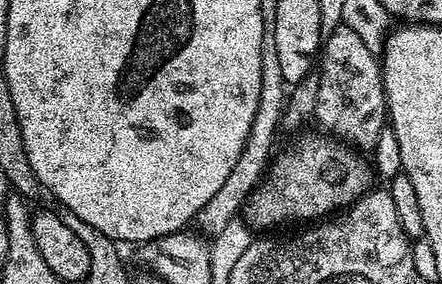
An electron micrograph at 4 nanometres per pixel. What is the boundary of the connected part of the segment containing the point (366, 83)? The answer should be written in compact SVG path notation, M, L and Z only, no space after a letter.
M340 25L321 44L318 61L320 90L317 92L314 121L319 121L330 137L360 152L374 151L377 136L388 125L387 97L383 91L383 67L360 36Z

